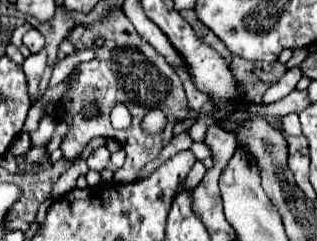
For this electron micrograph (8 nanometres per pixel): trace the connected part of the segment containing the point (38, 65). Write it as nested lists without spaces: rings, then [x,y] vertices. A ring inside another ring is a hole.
[[[42,48],[40,52],[28,56],[22,64],[24,74],[28,78],[28,92],[30,92],[32,102],[36,102],[36,98],[38,98],[38,86],[40,86],[44,68],[46,68],[46,60],[48,60],[48,54],[46,54],[46,48]]]

